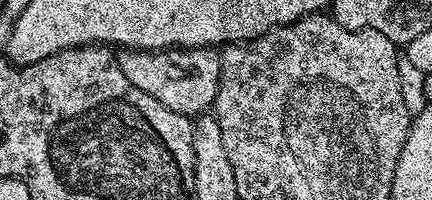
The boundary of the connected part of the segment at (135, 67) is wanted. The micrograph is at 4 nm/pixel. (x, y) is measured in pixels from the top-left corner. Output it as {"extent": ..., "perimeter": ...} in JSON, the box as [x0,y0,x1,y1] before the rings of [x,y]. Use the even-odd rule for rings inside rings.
{"extent":[118,47,220,117],"perimeter":[[[170,47],[166,51],[124,49],[118,55],[122,73],[134,89],[150,93],[154,101],[162,101],[174,113],[199,117],[215,104],[220,84],[220,51],[211,47]]]}

